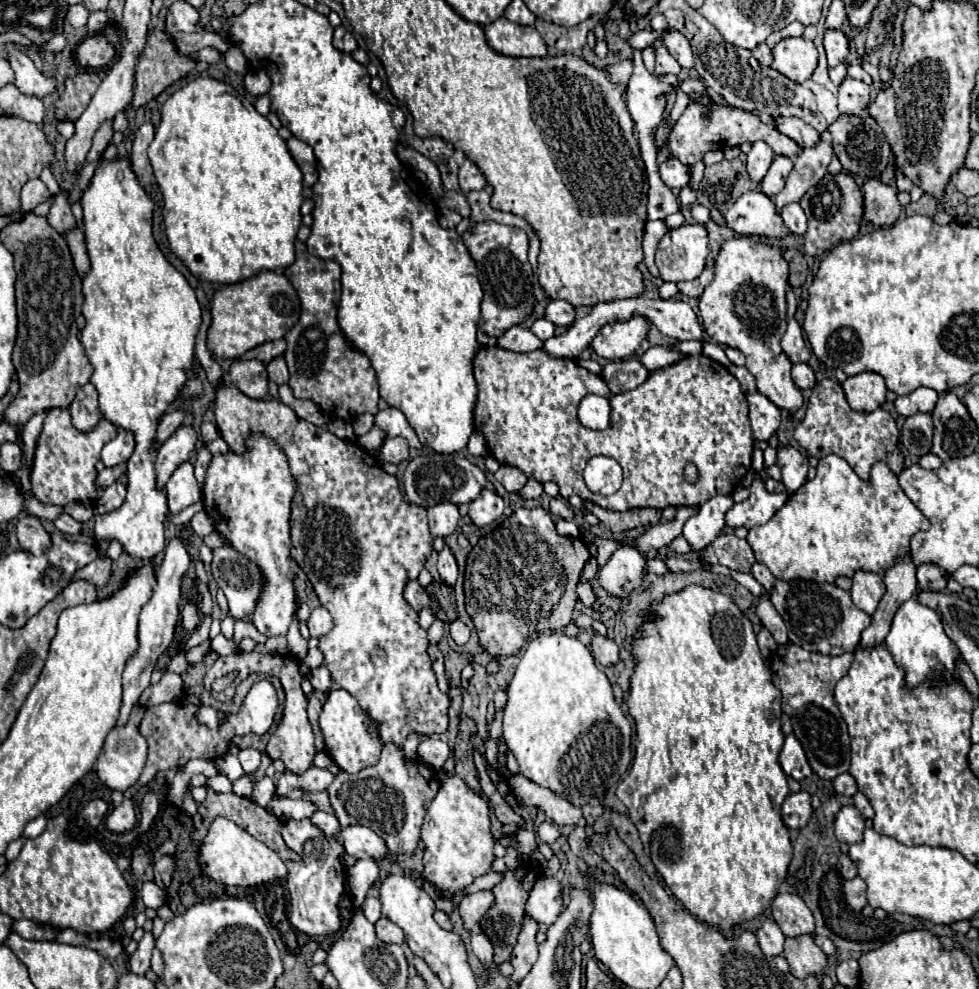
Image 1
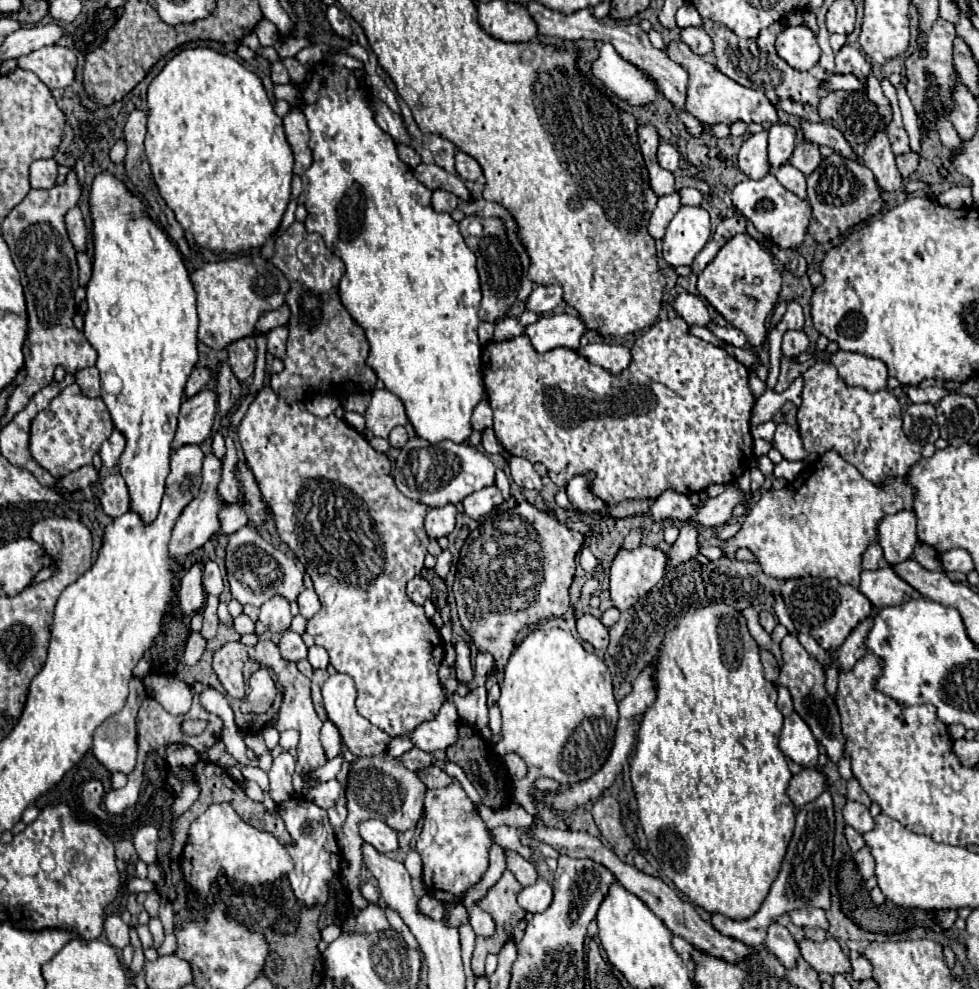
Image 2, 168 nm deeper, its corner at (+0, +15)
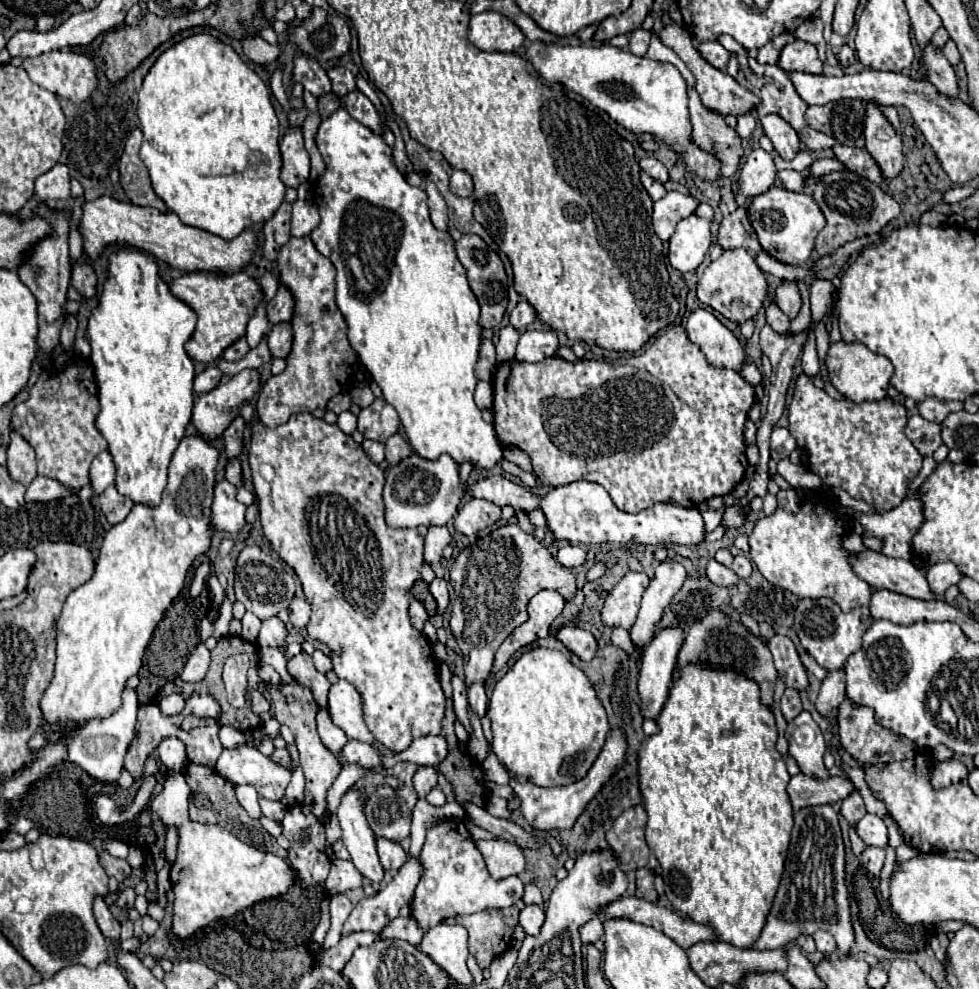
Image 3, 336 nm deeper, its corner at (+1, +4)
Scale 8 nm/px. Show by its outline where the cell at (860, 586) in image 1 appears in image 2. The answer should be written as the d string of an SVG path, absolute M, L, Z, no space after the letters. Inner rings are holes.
M880 566L878 570L864 570L858 590L878 608L886 608L888 604L900 604L900 600L920 596L890 566Z

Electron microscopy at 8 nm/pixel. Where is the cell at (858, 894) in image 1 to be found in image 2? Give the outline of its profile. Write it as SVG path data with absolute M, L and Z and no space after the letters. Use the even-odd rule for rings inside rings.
M864 846L860 852L856 852L854 862L856 862L858 872L860 872L860 876L862 876L864 882L866 882L870 876L874 876L874 860L872 860L872 854L868 852L866 846Z

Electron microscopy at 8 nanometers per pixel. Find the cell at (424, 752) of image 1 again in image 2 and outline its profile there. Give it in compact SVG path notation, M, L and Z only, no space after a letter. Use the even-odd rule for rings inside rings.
M448 678L444 682L444 690L446 690L446 702L440 710L440 714L432 721L424 722L412 732L410 740L414 742L416 748L432 754L436 750L448 748L456 742L458 738L458 724L460 724L460 716L456 712L456 706L452 702L452 694L458 688L458 680L456 678Z

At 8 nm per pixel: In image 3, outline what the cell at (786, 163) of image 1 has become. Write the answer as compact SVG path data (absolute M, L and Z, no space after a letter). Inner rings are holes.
M771 113L771 115L761 117L761 125L763 125L765 135L773 141L775 151L783 159L793 159L797 155L797 151L799 151L799 137L797 137L795 129L785 119L781 119L779 115Z

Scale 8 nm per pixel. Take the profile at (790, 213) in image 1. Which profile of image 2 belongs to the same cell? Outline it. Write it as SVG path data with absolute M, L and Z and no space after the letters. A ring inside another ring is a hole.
M784 164L784 166L780 166L778 170L772 170L772 174L778 178L778 182L780 182L786 190L790 190L790 192L794 192L798 198L806 200L806 176L804 176L800 170L792 168L790 164Z

